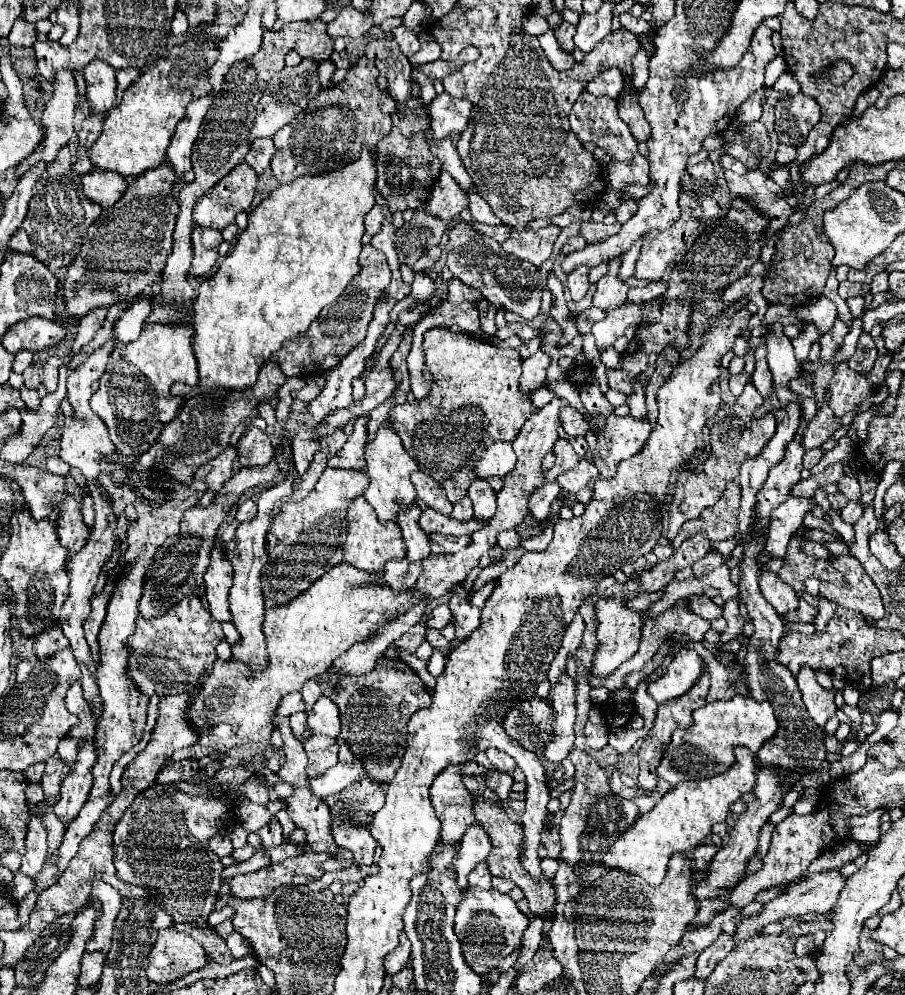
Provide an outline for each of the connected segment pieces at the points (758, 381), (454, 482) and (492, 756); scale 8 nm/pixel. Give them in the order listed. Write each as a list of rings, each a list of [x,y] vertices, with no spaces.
[[[760,346],[754,352],[754,358],[756,358],[756,370],[752,374],[752,384],[764,398],[768,398],[772,394],[772,374],[766,364],[766,346]]]
[[[430,328],[424,334],[424,354],[426,368],[432,372],[432,390],[422,400],[394,406],[390,410],[390,422],[394,424],[406,452],[414,458],[414,462],[434,480],[438,480],[444,486],[448,500],[456,504],[476,478],[472,470],[482,452],[498,440],[516,440],[520,428],[536,410],[536,406],[532,404],[530,394],[520,392],[518,378],[522,370],[522,358],[514,348],[502,350],[490,342],[474,338],[474,334],[452,332],[448,328]]]
[[[488,748],[486,750],[486,756],[488,756],[488,760],[498,768],[498,770],[502,770],[502,772],[514,772],[514,768],[516,768],[516,762],[508,756],[508,754],[504,754],[504,752],[500,752],[500,750],[496,750],[496,748]]]

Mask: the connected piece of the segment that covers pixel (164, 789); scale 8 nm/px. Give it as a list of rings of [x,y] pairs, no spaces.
[[[154,784],[148,790],[142,790],[114,828],[116,876],[130,884],[156,888],[156,892],[172,900],[172,904],[176,904],[176,900],[180,900],[184,894],[184,922],[208,926],[208,914],[214,910],[214,904],[218,900],[218,892],[222,886],[220,876],[224,870],[220,858],[210,850],[208,840],[224,830],[224,822],[234,820],[232,802],[232,796],[222,796],[218,800],[206,796],[188,796],[174,784]]]

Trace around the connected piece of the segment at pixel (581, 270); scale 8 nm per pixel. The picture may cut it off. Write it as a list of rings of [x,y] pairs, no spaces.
[[[576,266],[576,270],[572,270],[568,274],[568,290],[572,294],[572,300],[578,302],[584,298],[584,294],[588,292],[590,288],[590,282],[588,282],[588,266]]]

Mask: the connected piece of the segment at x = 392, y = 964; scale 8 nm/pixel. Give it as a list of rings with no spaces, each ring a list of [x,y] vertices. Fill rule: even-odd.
[[[404,932],[400,934],[400,944],[402,944],[402,948],[392,950],[392,952],[386,956],[384,968],[386,968],[386,974],[388,974],[388,976],[394,976],[396,972],[400,972],[400,970],[404,968],[404,962],[410,958],[410,942],[408,942],[408,938],[406,938]]]

